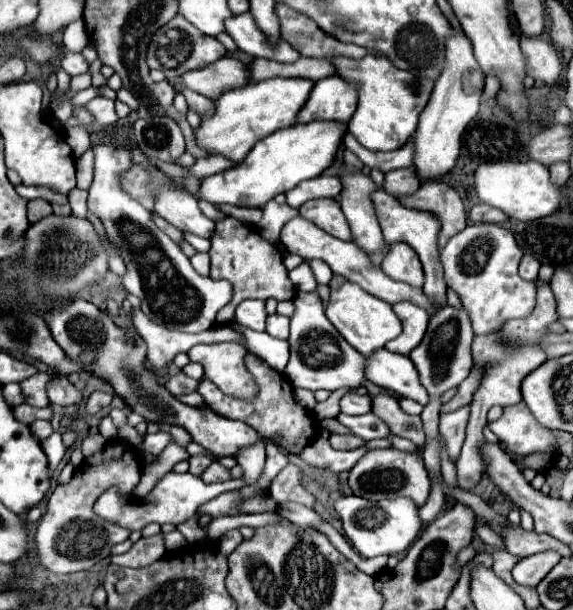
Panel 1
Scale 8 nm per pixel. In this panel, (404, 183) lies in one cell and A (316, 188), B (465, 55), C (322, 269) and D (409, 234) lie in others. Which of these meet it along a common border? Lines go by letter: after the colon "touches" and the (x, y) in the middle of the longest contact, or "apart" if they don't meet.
A: apart
B: touches (416, 173)
C: apart
D: touches (388, 192)

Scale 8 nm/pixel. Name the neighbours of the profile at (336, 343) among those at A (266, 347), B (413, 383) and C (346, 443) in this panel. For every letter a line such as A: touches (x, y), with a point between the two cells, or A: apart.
A: touches (289, 355)
B: touches (364, 369)
C: apart

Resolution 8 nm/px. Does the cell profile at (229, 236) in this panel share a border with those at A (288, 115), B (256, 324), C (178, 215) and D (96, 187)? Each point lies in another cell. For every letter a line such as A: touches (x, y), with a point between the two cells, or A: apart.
A: apart
B: touches (244, 300)
C: touches (214, 230)
D: touches (232, 293)

